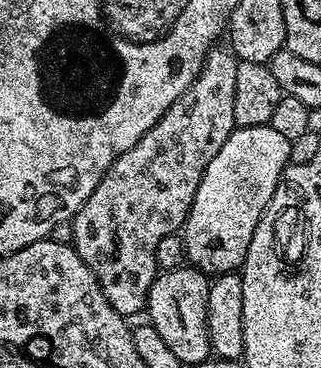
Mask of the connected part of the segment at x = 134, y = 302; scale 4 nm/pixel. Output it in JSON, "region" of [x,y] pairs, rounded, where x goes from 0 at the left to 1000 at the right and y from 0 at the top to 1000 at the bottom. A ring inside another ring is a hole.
{"region":[[[657,130],[629,190],[586,247],[573,247],[573,258],[561,258],[561,269],[548,269],[523,302],[511,302],[511,313],[449,364],[436,389],[355,435],[349,454],[312,486],[299,519],[274,530],[224,592],[231,677],[299,747],[324,813],[336,813],[336,823],[349,823],[349,834],[383,856],[439,853],[452,842],[467,783],[498,739],[480,677],[505,644],[564,625],[598,563],[598,541],[623,508],[623,486],[636,486],[636,465],[648,465],[648,443],[673,432],[673,410],[698,399],[710,367],[735,348],[723,291],[735,272],[745,163],[713,130],[679,130]]]}

